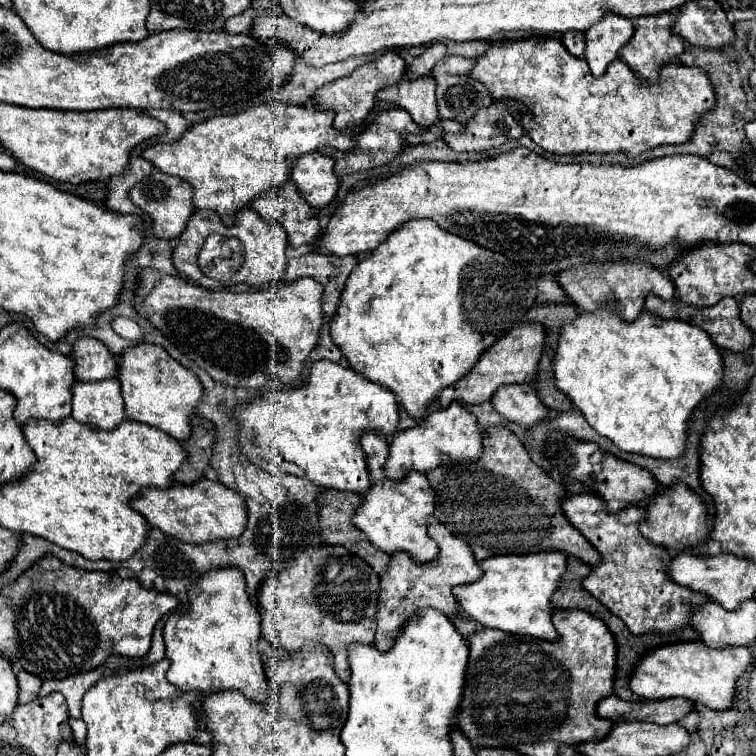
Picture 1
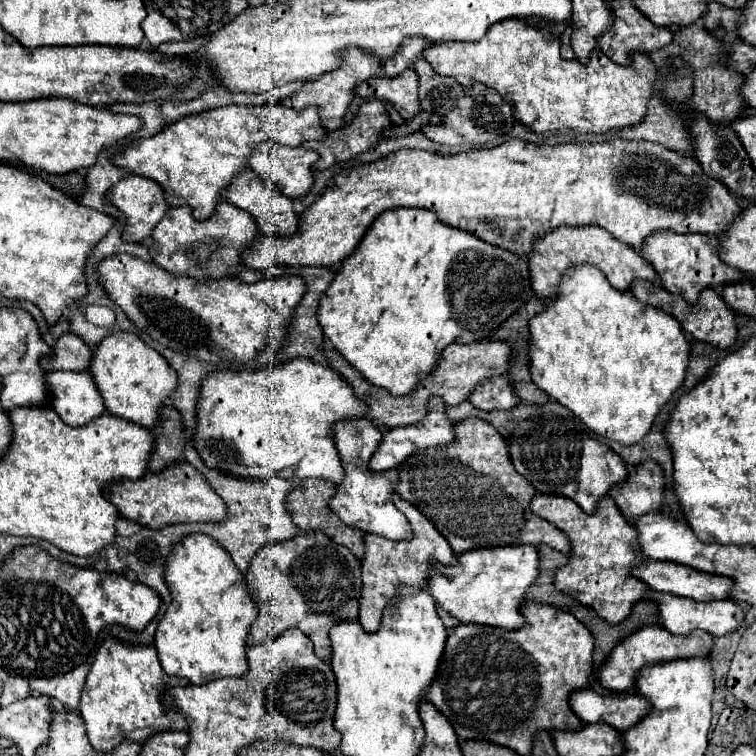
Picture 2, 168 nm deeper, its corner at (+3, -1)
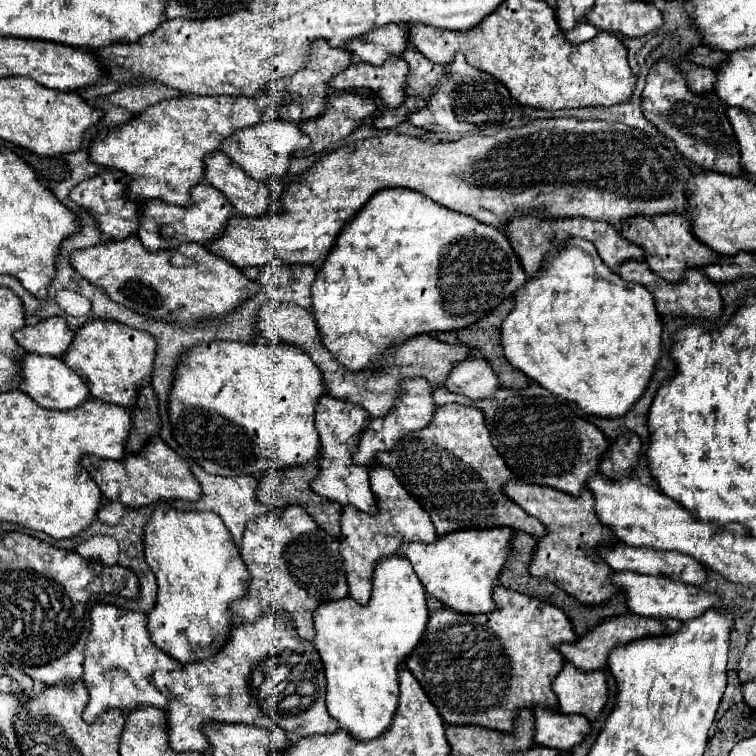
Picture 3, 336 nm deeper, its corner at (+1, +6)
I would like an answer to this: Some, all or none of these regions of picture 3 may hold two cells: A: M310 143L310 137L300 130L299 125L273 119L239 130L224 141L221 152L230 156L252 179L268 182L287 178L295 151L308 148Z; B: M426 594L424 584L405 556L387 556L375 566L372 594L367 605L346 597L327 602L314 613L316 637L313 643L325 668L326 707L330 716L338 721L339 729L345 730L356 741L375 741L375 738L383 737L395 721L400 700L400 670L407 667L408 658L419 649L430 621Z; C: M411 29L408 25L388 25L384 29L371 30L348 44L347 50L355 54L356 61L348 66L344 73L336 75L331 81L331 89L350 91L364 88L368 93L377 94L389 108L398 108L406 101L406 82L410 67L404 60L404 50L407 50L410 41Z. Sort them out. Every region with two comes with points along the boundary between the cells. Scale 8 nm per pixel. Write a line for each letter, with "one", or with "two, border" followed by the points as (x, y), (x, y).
A: one
B: one
C: two, border (402, 57), (393, 56), (381, 65), (371, 65), (367, 62), (356, 60)

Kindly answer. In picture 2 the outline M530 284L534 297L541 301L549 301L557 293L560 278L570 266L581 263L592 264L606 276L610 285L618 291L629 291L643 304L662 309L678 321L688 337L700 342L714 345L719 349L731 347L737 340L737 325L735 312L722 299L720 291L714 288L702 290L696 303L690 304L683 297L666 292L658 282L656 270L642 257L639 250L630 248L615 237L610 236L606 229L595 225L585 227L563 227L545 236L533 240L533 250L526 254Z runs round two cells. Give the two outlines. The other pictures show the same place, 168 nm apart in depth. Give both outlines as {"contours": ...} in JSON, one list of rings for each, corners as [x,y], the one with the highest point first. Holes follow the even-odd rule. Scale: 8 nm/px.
{"contours":[[[[595,225],[575,228],[563,227],[545,233],[545,236],[533,240],[533,250],[526,256],[533,295],[544,302],[551,300],[557,293],[560,278],[565,274],[566,269],[581,263],[589,263],[598,267],[610,285],[618,291],[629,291],[634,280],[658,280],[656,270],[642,257],[639,250],[630,248],[629,245],[610,236],[606,229]]],[[[658,280],[632,281],[629,292],[643,304],[652,305],[652,307],[662,309],[662,311],[672,315],[678,321],[688,337],[697,339],[700,342],[714,345],[719,349],[731,347],[737,340],[737,325],[735,323],[735,312],[728,307],[728,304],[722,299],[720,291],[714,288],[702,290],[701,296],[698,296],[696,303],[690,304],[683,297],[674,296],[674,294],[666,292],[666,289],[661,287]]]]}

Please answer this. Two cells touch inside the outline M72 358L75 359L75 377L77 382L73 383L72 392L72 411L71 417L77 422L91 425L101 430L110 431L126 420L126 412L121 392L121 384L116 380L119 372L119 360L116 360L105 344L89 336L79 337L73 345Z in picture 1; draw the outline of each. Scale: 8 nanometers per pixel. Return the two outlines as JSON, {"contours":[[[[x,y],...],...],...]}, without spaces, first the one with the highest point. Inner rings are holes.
{"contours":[[[[89,336],[79,337],[73,345],[75,377],[80,382],[100,382],[117,378],[119,360],[116,360],[105,344]]],[[[116,378],[74,382],[71,417],[77,422],[110,431],[126,420],[121,384]]]]}

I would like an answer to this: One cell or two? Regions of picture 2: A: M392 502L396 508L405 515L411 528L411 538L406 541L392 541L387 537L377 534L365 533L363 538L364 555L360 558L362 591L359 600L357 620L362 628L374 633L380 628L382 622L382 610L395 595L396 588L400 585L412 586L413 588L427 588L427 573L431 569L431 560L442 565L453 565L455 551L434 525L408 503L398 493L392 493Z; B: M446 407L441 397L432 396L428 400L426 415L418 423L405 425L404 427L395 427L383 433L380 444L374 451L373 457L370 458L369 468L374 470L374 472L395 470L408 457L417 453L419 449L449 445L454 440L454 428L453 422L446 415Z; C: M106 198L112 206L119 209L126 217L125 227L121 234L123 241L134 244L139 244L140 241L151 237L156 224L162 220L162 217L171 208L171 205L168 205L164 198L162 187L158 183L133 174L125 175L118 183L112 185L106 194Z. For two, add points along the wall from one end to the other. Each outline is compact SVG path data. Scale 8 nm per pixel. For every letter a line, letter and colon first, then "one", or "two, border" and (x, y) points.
A: one
B: one
C: one

